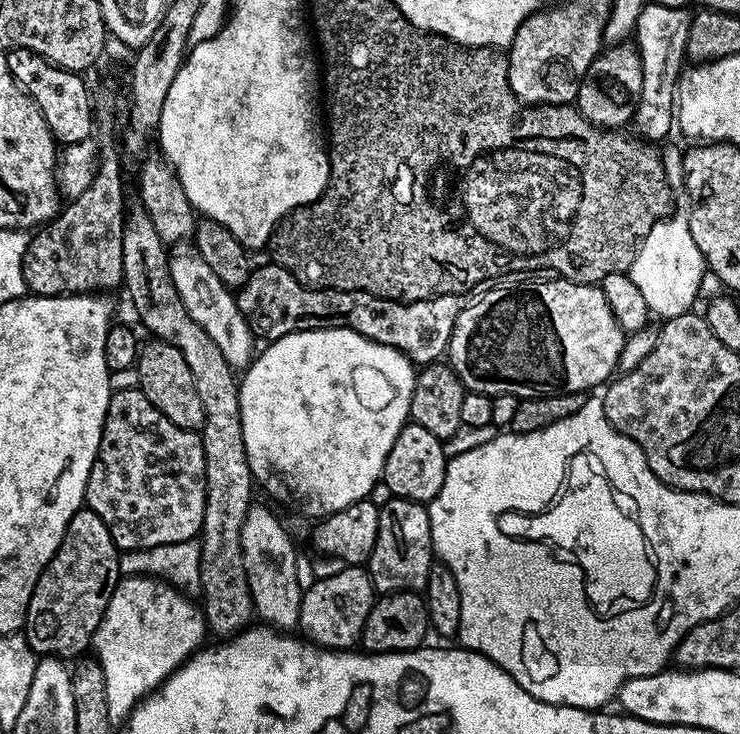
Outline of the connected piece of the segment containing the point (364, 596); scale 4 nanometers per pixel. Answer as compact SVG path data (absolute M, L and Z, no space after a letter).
M340 566L337 572L332 572L303 589L298 613L300 628L305 632L303 635L322 648L351 649L364 633L366 618L377 596L372 580L363 567Z

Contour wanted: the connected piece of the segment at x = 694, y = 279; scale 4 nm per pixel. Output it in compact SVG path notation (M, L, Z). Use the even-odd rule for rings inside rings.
M673 214L657 222L640 242L630 269L634 286L646 297L646 306L653 317L671 318L693 311L692 303L700 292L700 282L706 276L704 255L690 234L688 217Z

